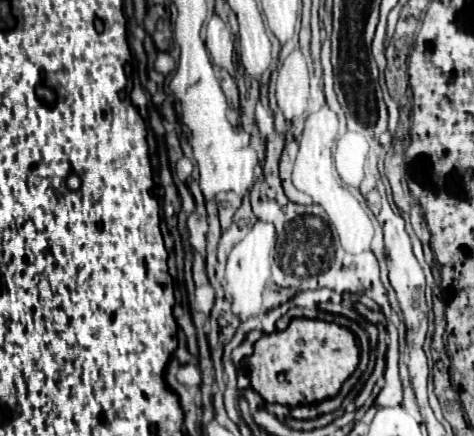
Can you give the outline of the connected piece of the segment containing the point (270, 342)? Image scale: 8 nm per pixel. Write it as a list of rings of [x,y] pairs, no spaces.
[[[292,319],[286,331],[262,335],[254,343],[250,363],[250,387],[266,401],[288,407],[306,405],[334,397],[342,383],[358,367],[358,347],[354,335],[320,319]]]

